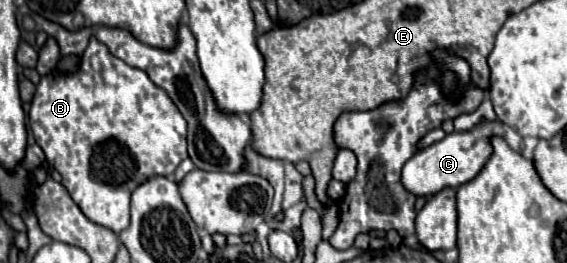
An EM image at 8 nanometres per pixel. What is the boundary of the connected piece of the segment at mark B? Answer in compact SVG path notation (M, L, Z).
M91 38L73 74L55 70L41 78L31 102L29 120L49 166L61 174L61 184L81 212L91 222L111 228L117 234L129 226L131 192L147 178L171 176L179 162L187 158L187 122L167 92L155 86L143 70L113 56L107 46L95 38Z

